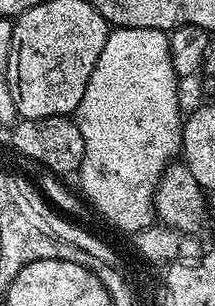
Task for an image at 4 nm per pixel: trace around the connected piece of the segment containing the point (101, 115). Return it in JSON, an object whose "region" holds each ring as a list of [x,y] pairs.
{"region":[[[119,26],[111,29],[104,52],[100,52],[100,60],[96,60],[92,76],[88,76],[84,100],[80,100],[76,111],[80,136],[84,136],[84,160],[76,175],[77,181],[82,181],[80,194],[116,229],[127,230],[130,236],[155,221],[154,193],[158,181],[169,162],[179,157],[182,148],[184,109],[178,103],[178,85],[179,76],[172,68],[169,33]]]}

